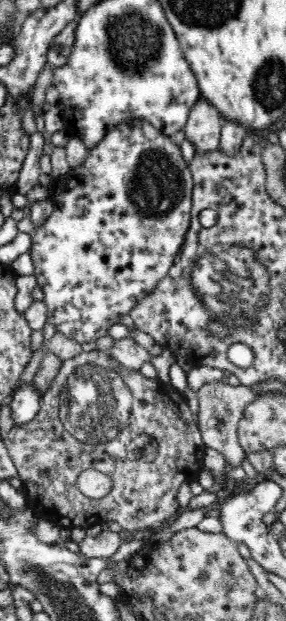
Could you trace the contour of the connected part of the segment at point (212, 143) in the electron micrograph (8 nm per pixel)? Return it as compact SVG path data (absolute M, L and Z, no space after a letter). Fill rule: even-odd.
M200 95L184 127L186 138L194 143L196 151L212 151L220 146L223 121L218 108Z

